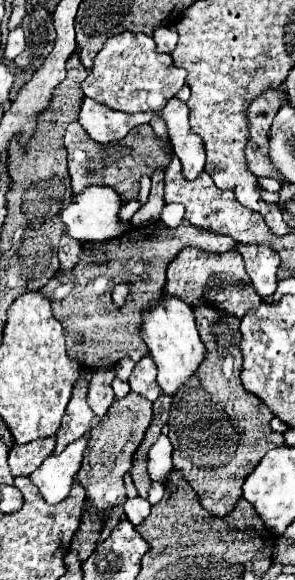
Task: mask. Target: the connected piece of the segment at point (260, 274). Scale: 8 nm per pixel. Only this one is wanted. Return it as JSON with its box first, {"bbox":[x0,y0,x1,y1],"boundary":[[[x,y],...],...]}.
{"bbox":[236,244,278,298],"boundary":[[[238,244],[236,248],[240,250],[240,254],[246,262],[246,272],[250,274],[252,284],[258,290],[258,294],[262,298],[270,298],[278,286],[278,276],[276,276],[278,254],[264,246],[260,248],[260,246]]]}

